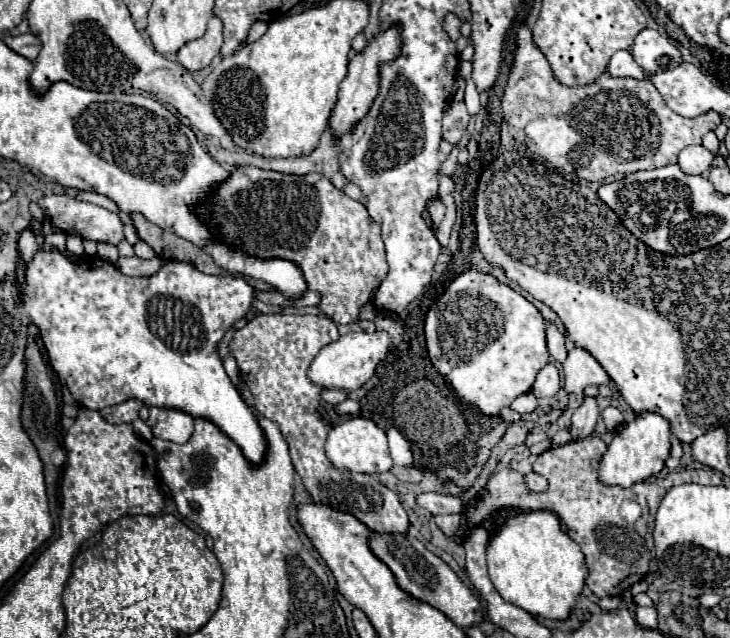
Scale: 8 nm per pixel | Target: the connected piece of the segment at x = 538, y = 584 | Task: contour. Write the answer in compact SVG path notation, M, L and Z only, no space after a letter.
M544 510L506 518L490 540L486 560L490 580L506 602L548 620L568 620L588 578L580 546L560 528L560 520Z

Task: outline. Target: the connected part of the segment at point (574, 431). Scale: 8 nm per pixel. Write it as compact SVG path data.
M586 396L580 408L572 416L572 426L570 426L572 438L586 438L586 434L592 434L598 414L600 410L596 404L596 396Z

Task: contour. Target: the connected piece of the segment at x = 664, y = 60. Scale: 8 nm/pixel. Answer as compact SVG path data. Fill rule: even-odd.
M642 30L632 46L634 62L648 74L656 74L660 70L672 70L676 68L682 58L676 44L670 42L670 38L658 30Z

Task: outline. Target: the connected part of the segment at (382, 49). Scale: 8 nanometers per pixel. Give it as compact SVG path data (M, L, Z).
M398 24L378 32L372 40L368 40L368 46L350 60L348 74L340 82L340 88L338 88L338 102L336 102L336 106L332 108L332 114L330 114L330 124L328 126L332 130L334 140L338 140L342 134L354 130L354 126L370 110L374 98L378 96L378 88L380 88L380 66L386 64L386 62L392 62L400 54L400 48L402 48L400 32L402 32L402 28Z

